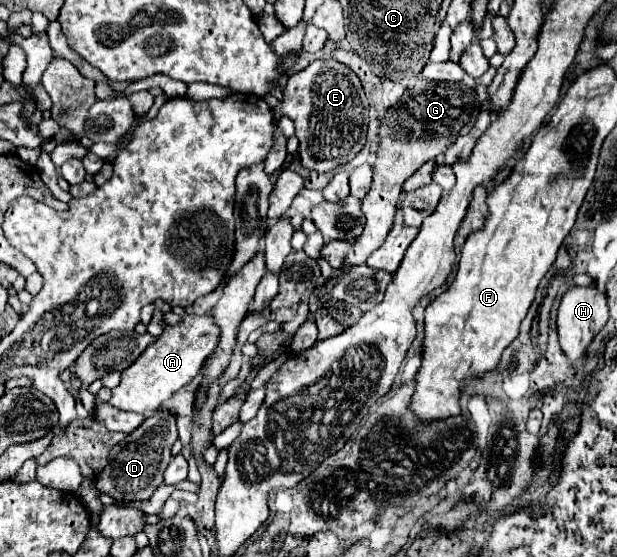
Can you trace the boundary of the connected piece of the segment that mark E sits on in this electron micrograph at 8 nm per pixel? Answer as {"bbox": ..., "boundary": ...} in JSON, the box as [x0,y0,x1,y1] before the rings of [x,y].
{"bbox":[281,58,369,172],"boundary":[[[335,58],[315,60],[301,72],[287,76],[281,96],[281,112],[295,122],[299,162],[305,168],[317,172],[333,170],[353,160],[365,146],[369,122],[367,96],[357,74]]]}

